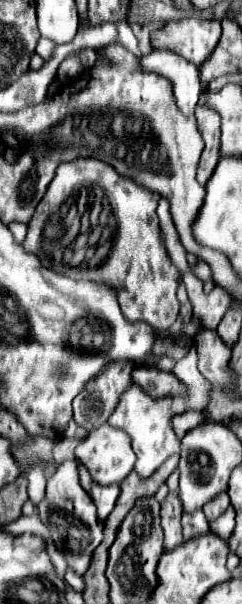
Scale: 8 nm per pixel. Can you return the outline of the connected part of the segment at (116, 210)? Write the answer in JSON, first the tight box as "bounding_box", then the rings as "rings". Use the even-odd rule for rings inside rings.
{"bounding_box":[23,158,181,330],"rings":[[[95,158],[63,162],[47,188],[43,202],[37,206],[35,216],[29,220],[23,248],[37,254],[45,266],[59,272],[63,272],[63,266],[67,270],[83,264],[83,272],[87,272],[91,280],[103,280],[117,286],[119,306],[127,320],[143,320],[157,326],[157,330],[169,330],[179,314],[175,290],[181,274],[171,264],[159,240],[159,220],[155,214],[157,196],[157,192],[121,176],[107,162]],[[73,226],[77,226],[77,236],[69,240],[69,232],[75,232]]]}

